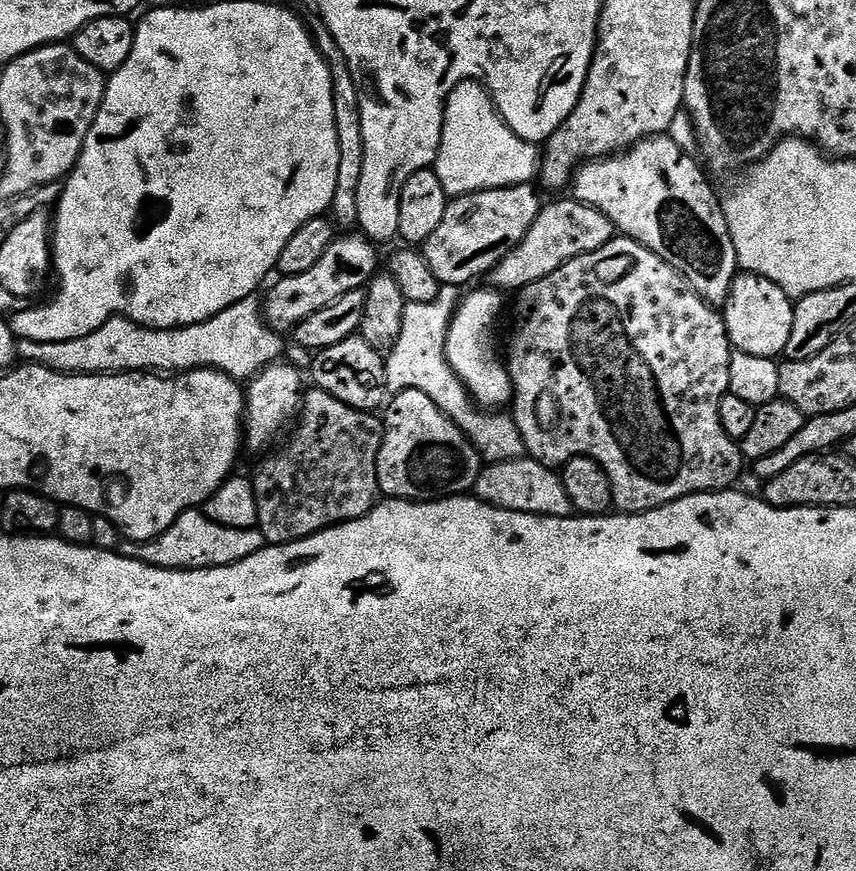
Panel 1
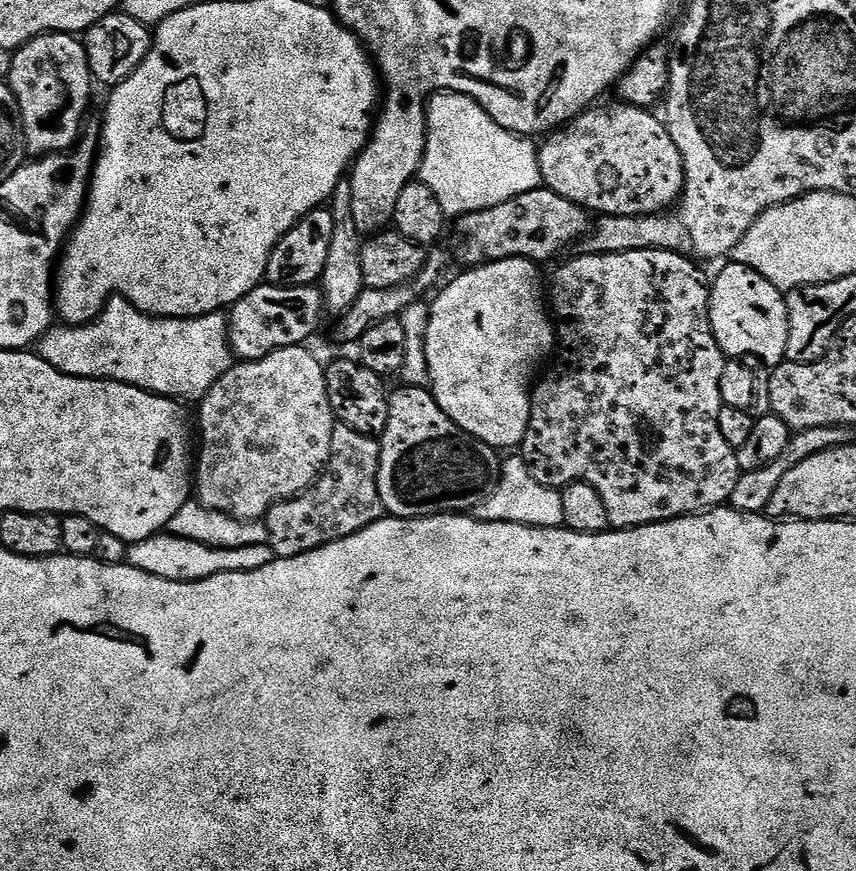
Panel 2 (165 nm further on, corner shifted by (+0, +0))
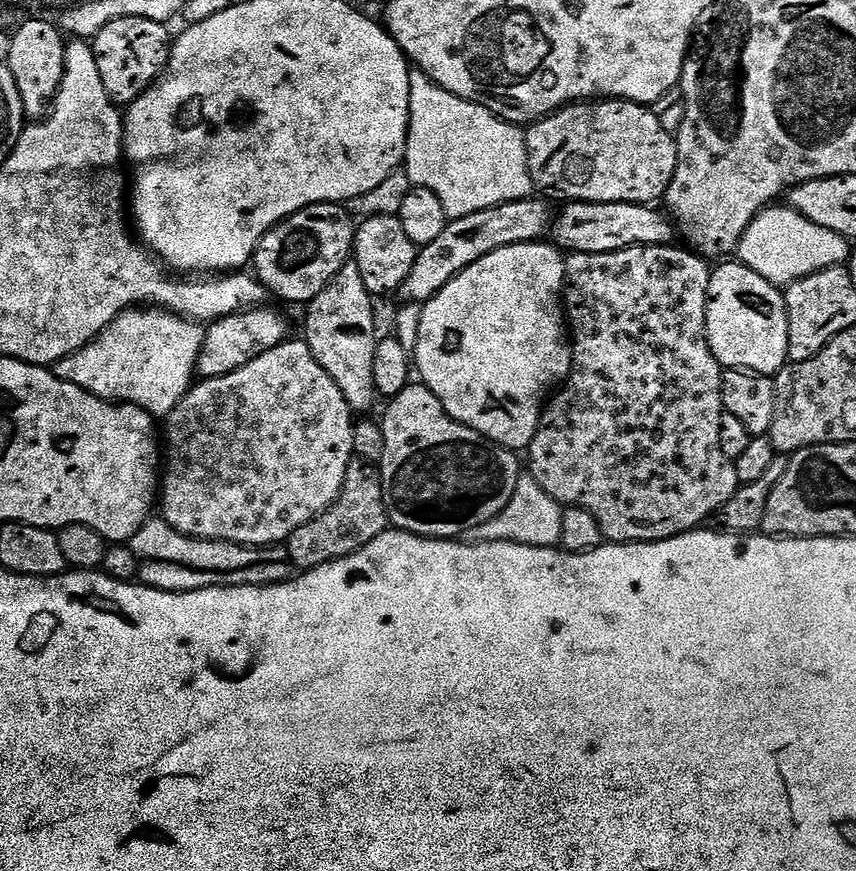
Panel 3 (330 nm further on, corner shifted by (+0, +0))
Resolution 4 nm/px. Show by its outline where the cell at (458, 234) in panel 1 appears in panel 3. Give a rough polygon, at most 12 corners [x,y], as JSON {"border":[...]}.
{"border":[[568,202],[550,240],[565,253],[668,246],[659,207]]}

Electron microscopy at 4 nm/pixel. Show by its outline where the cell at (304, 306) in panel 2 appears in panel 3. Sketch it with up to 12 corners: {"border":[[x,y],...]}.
{"border":[[245,308],[205,327],[196,362],[222,378],[289,339],[287,318]]}

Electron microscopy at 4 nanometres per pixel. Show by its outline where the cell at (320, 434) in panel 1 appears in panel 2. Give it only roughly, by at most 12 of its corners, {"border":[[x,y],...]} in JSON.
{"border":[[337,423],[324,472],[264,517],[277,558],[385,519],[380,442]]}

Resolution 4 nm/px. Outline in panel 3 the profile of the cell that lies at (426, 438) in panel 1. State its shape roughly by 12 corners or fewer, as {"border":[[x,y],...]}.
{"border":[[422,382],[391,397],[378,467],[393,529],[454,540],[490,522],[515,451]]}

